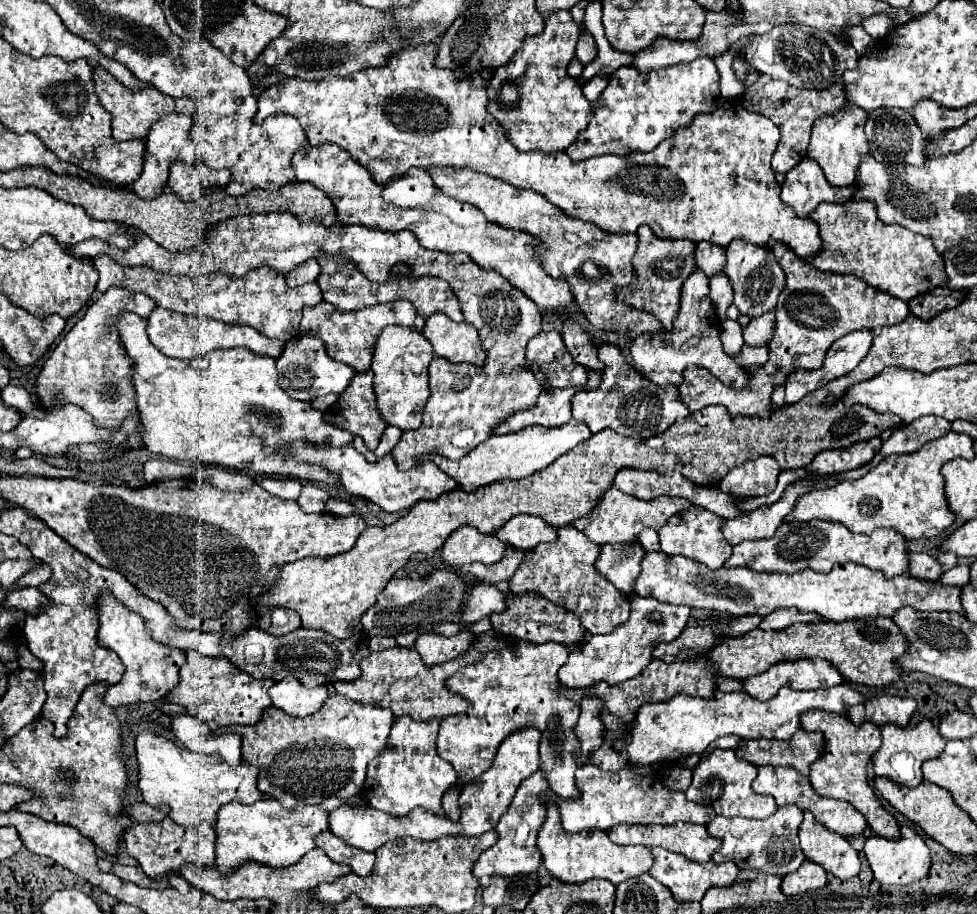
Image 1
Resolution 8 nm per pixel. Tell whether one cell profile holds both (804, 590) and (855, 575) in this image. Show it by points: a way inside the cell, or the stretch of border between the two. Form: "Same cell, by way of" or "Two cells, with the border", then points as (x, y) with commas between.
Same cell, by way of (832, 584)

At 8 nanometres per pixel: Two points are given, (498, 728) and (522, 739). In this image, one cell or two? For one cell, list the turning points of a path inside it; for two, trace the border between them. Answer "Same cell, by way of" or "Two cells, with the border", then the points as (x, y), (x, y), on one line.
Two cells, with the border (498, 750), (500, 744), (506, 739), (506, 736), (509, 736), (510, 734), (512, 734), (512, 732), (516, 732), (516, 730), (528, 726), (538, 728)

